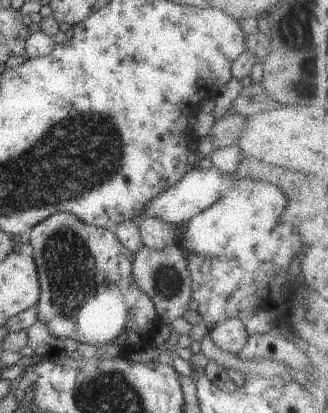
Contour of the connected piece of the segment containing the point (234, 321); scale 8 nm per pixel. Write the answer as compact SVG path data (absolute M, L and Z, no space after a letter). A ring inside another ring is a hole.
M236 317L212 325L206 335L215 347L232 354L237 354L250 336Z

